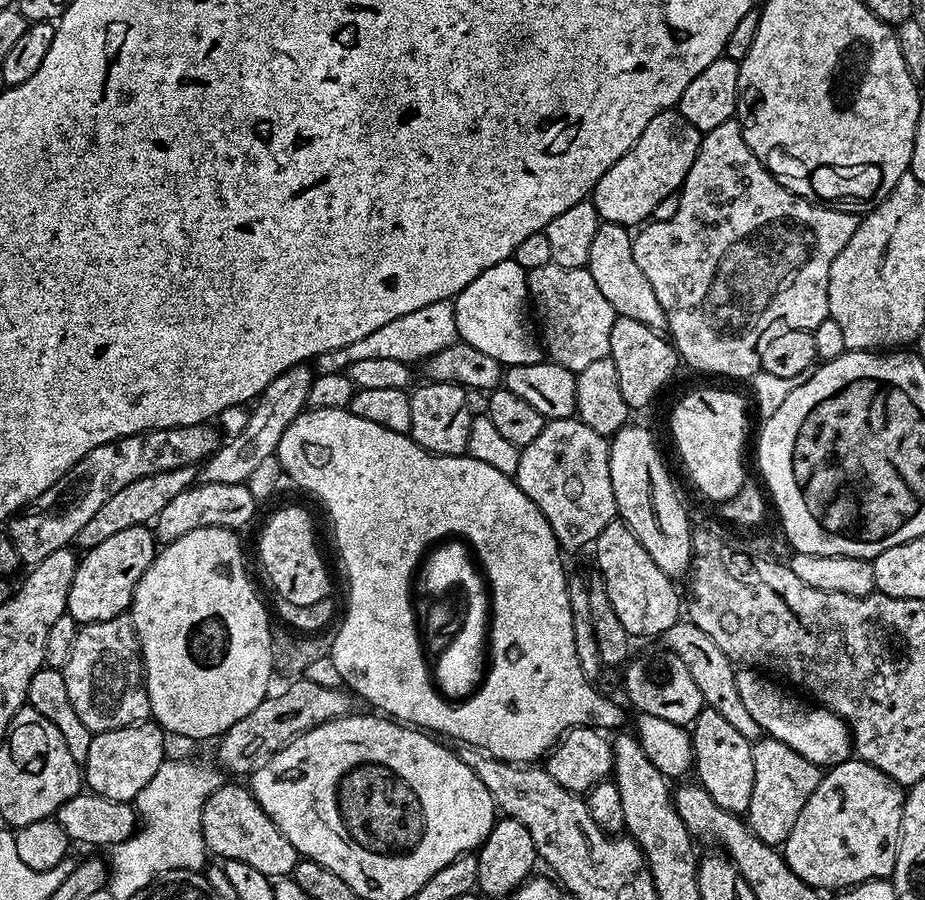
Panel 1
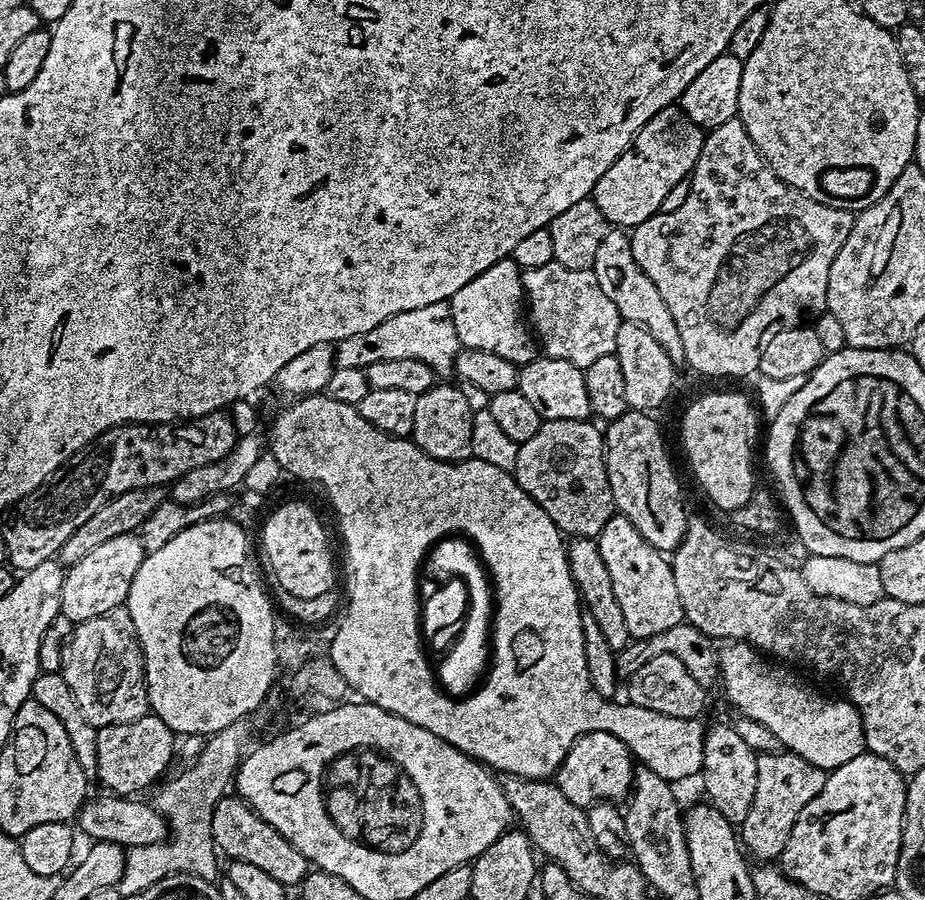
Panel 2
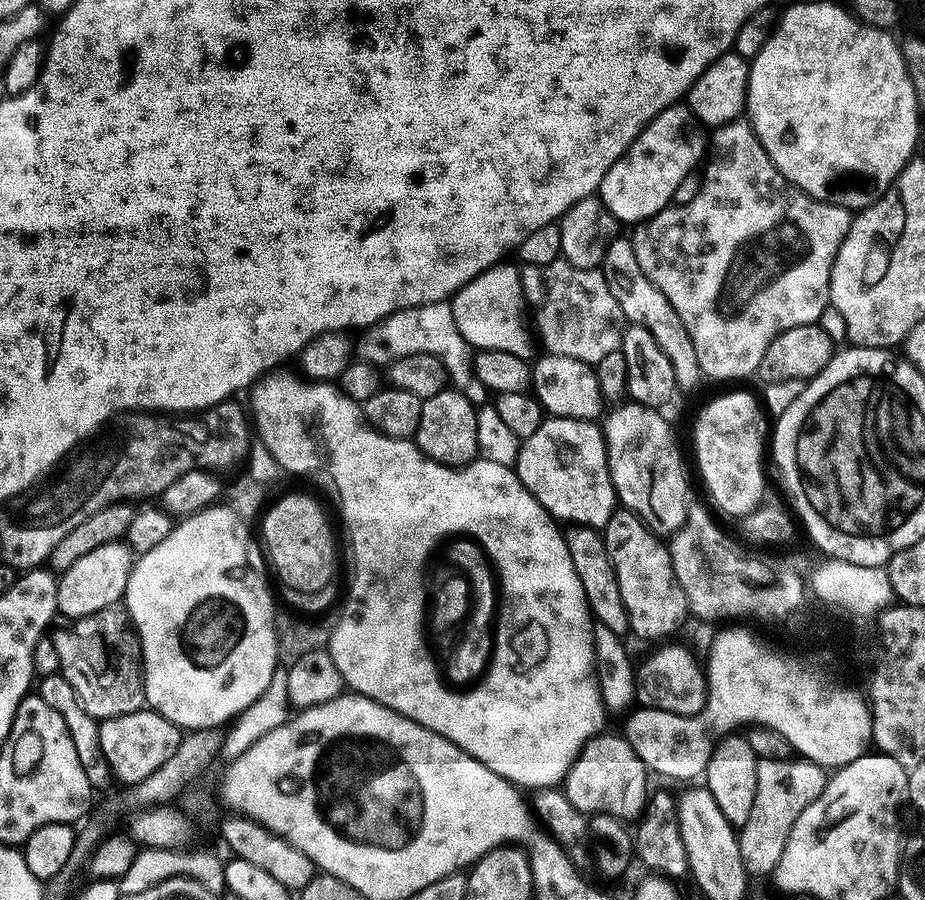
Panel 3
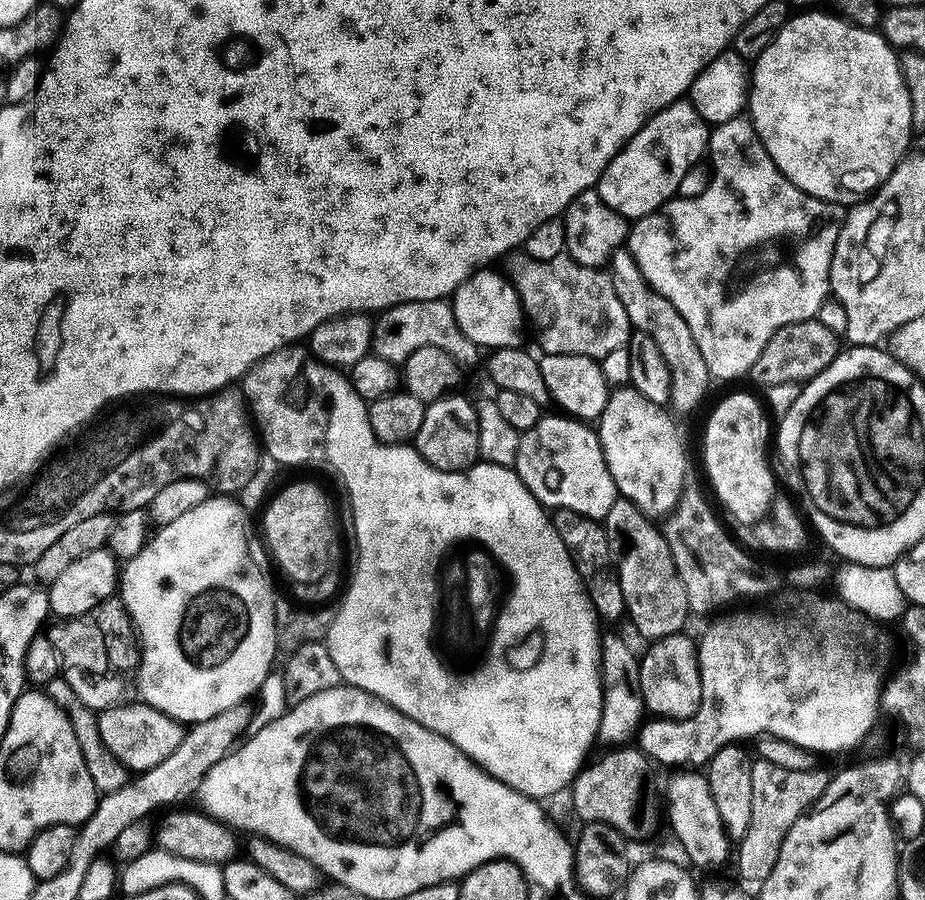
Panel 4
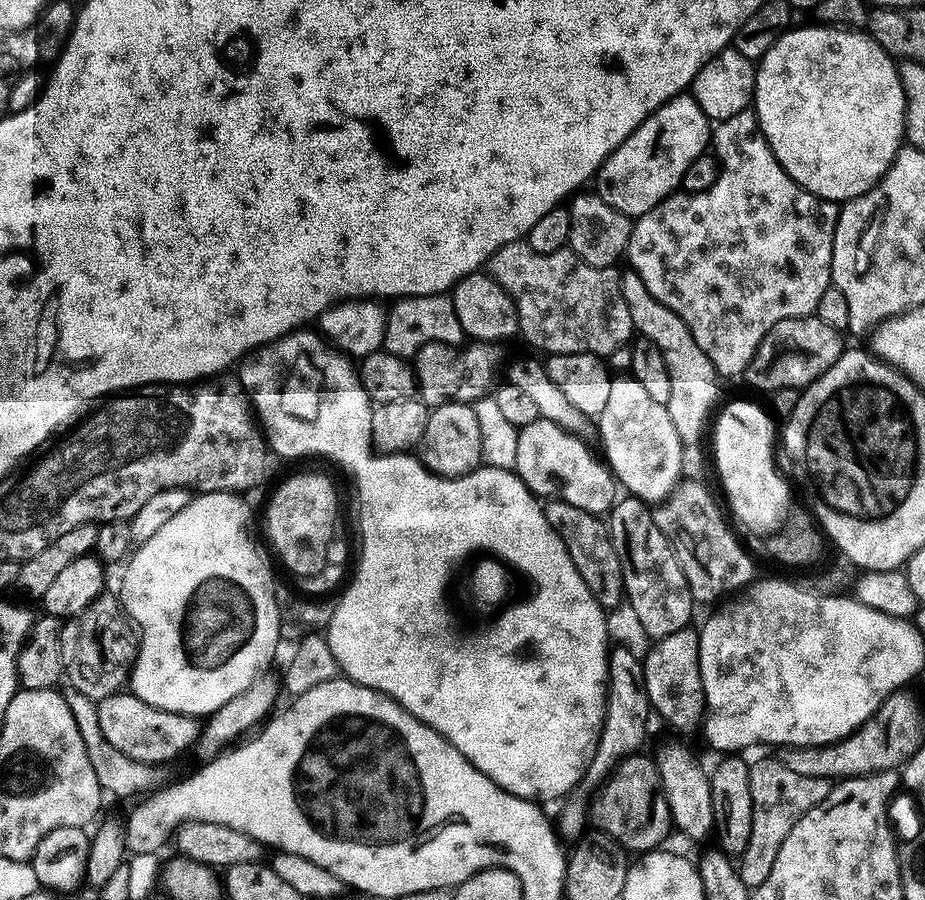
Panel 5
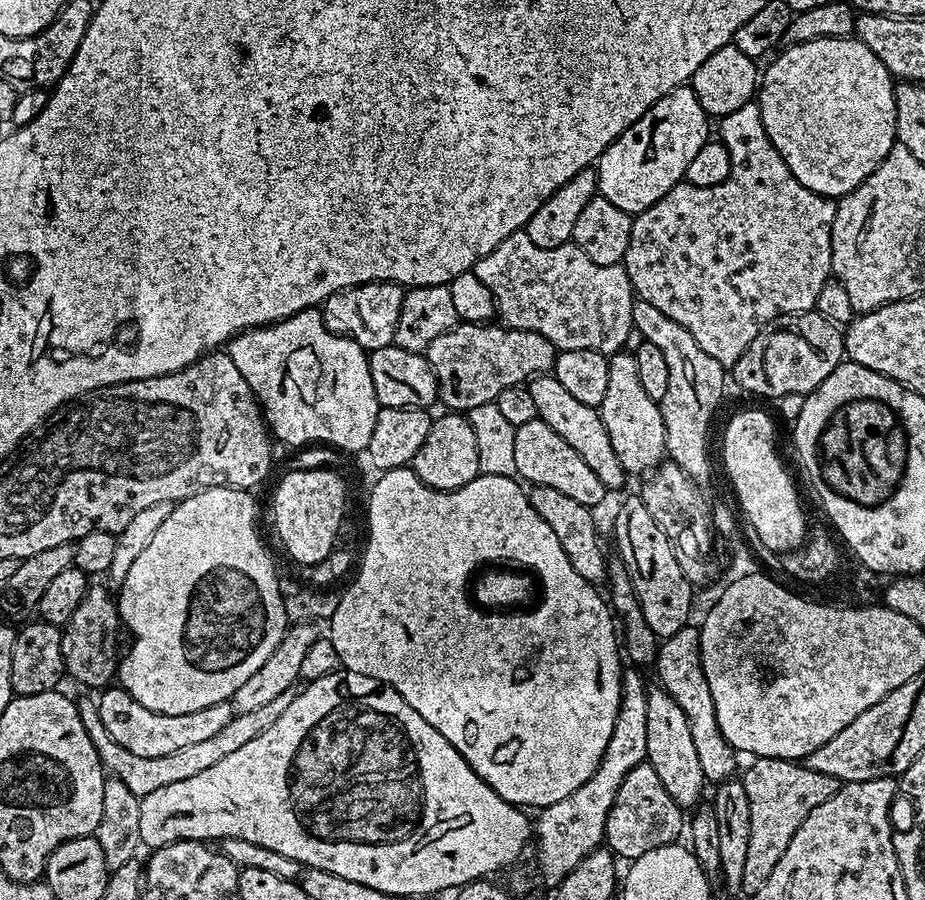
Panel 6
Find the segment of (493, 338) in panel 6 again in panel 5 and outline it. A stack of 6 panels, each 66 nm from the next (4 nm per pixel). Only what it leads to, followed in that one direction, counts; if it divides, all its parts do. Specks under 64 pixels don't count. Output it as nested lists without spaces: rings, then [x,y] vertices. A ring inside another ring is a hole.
[[[468,342],[460,347],[442,343],[422,346],[414,357],[419,399],[437,408],[443,404],[473,405],[489,395],[497,383],[496,371],[500,368],[500,352],[496,348],[499,347],[492,342]]]

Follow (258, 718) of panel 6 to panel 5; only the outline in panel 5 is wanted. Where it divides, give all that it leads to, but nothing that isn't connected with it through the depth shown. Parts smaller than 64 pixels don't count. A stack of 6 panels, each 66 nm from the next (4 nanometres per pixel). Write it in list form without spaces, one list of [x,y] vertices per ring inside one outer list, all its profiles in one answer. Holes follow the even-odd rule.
[[[68,686],[65,689],[62,692],[64,701],[74,714],[74,722],[78,722],[78,734],[82,734],[82,742],[86,742],[86,754],[90,754],[90,766],[94,766],[94,774],[101,789],[107,795],[109,792],[112,796],[136,796],[135,798],[151,793],[161,783],[159,780],[163,778],[165,769],[154,764],[138,762],[134,758],[126,758],[122,750],[115,748],[111,742],[106,742],[98,726],[97,701],[86,698],[86,694],[82,694],[77,688]]]

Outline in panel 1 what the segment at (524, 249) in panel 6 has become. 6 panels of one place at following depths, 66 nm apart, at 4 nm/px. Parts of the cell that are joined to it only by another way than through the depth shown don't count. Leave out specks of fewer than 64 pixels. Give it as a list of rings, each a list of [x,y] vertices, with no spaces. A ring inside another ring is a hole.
[[[550,263],[538,266],[538,270],[527,270],[527,273],[528,295],[538,317],[538,332],[547,359],[578,373],[598,362],[598,358],[609,356],[610,330],[614,330],[617,315],[614,306],[606,302],[602,290],[598,290],[587,267],[563,268]]]

